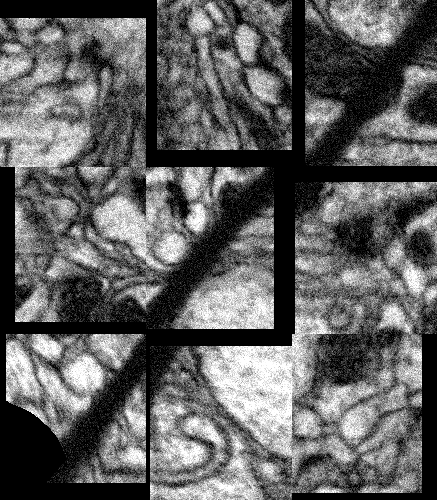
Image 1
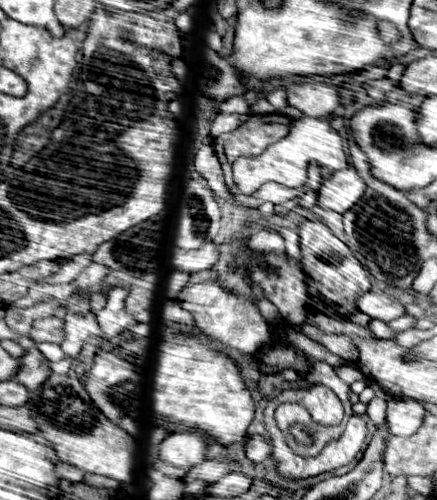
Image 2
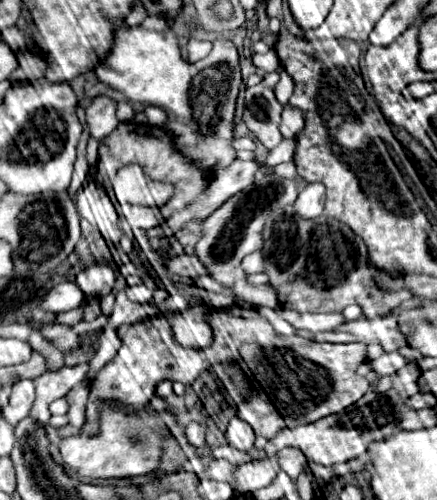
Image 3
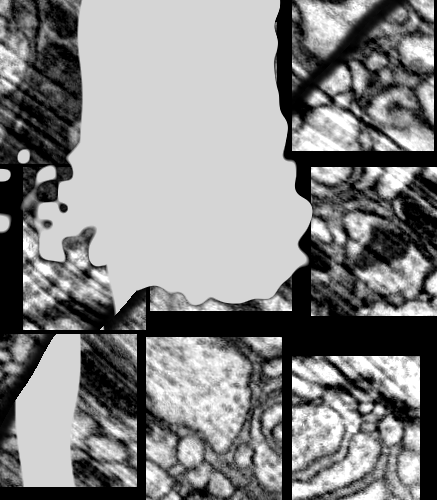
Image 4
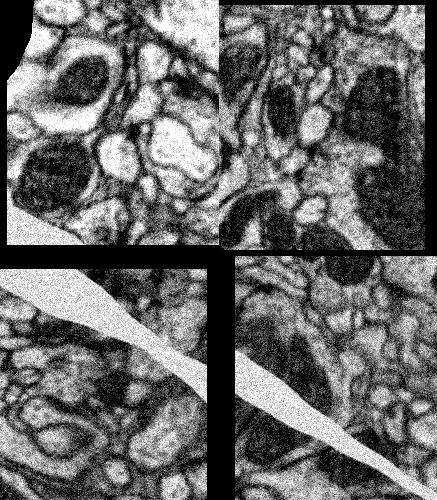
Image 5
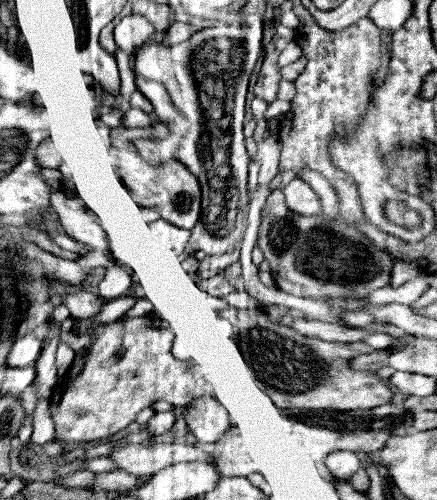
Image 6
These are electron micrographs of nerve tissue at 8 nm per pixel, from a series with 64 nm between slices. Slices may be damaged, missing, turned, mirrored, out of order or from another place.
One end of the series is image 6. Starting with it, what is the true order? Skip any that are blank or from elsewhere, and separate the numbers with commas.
6, 3, 5, 2, 4, 1

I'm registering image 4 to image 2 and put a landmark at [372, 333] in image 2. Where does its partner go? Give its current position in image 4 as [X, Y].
[430, 309]

